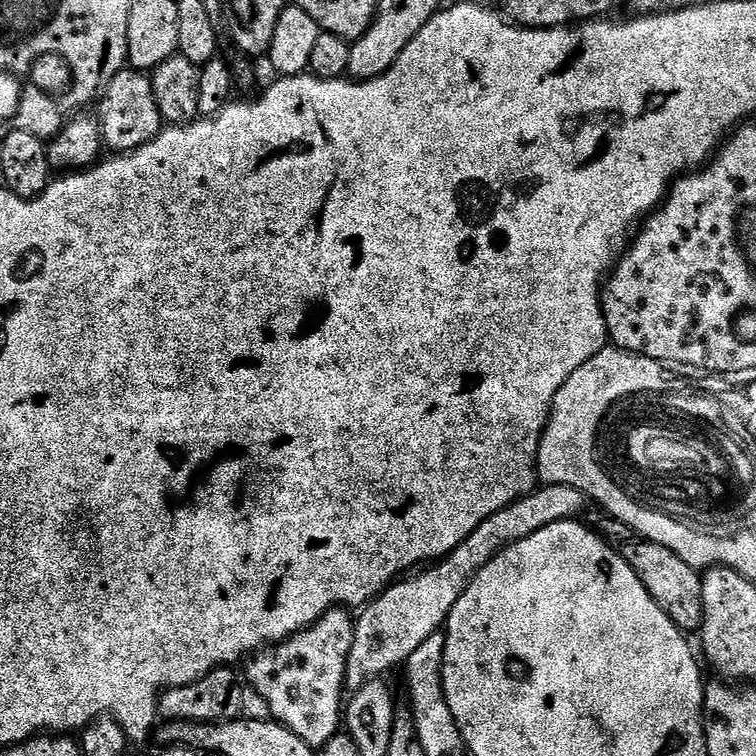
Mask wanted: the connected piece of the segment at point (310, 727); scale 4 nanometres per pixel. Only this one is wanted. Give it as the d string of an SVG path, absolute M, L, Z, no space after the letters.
M337 606L288 640L251 653L247 661L247 687L258 690L258 694L266 698L277 724L298 734L298 738L311 748L324 748L326 742L341 731L342 709L346 704L344 675L348 669L350 646L354 646L355 629L353 613Z

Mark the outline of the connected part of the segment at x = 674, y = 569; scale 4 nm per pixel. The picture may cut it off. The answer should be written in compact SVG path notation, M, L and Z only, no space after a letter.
M601 515L601 520L594 524L595 531L604 537L606 543L617 549L624 561L638 574L642 586L662 606L662 610L685 634L699 633L704 625L704 603L702 602L701 573L690 566L690 562L682 562L674 550L666 550L666 546L658 546L658 542L650 542L643 536L636 535L634 529L611 516Z

